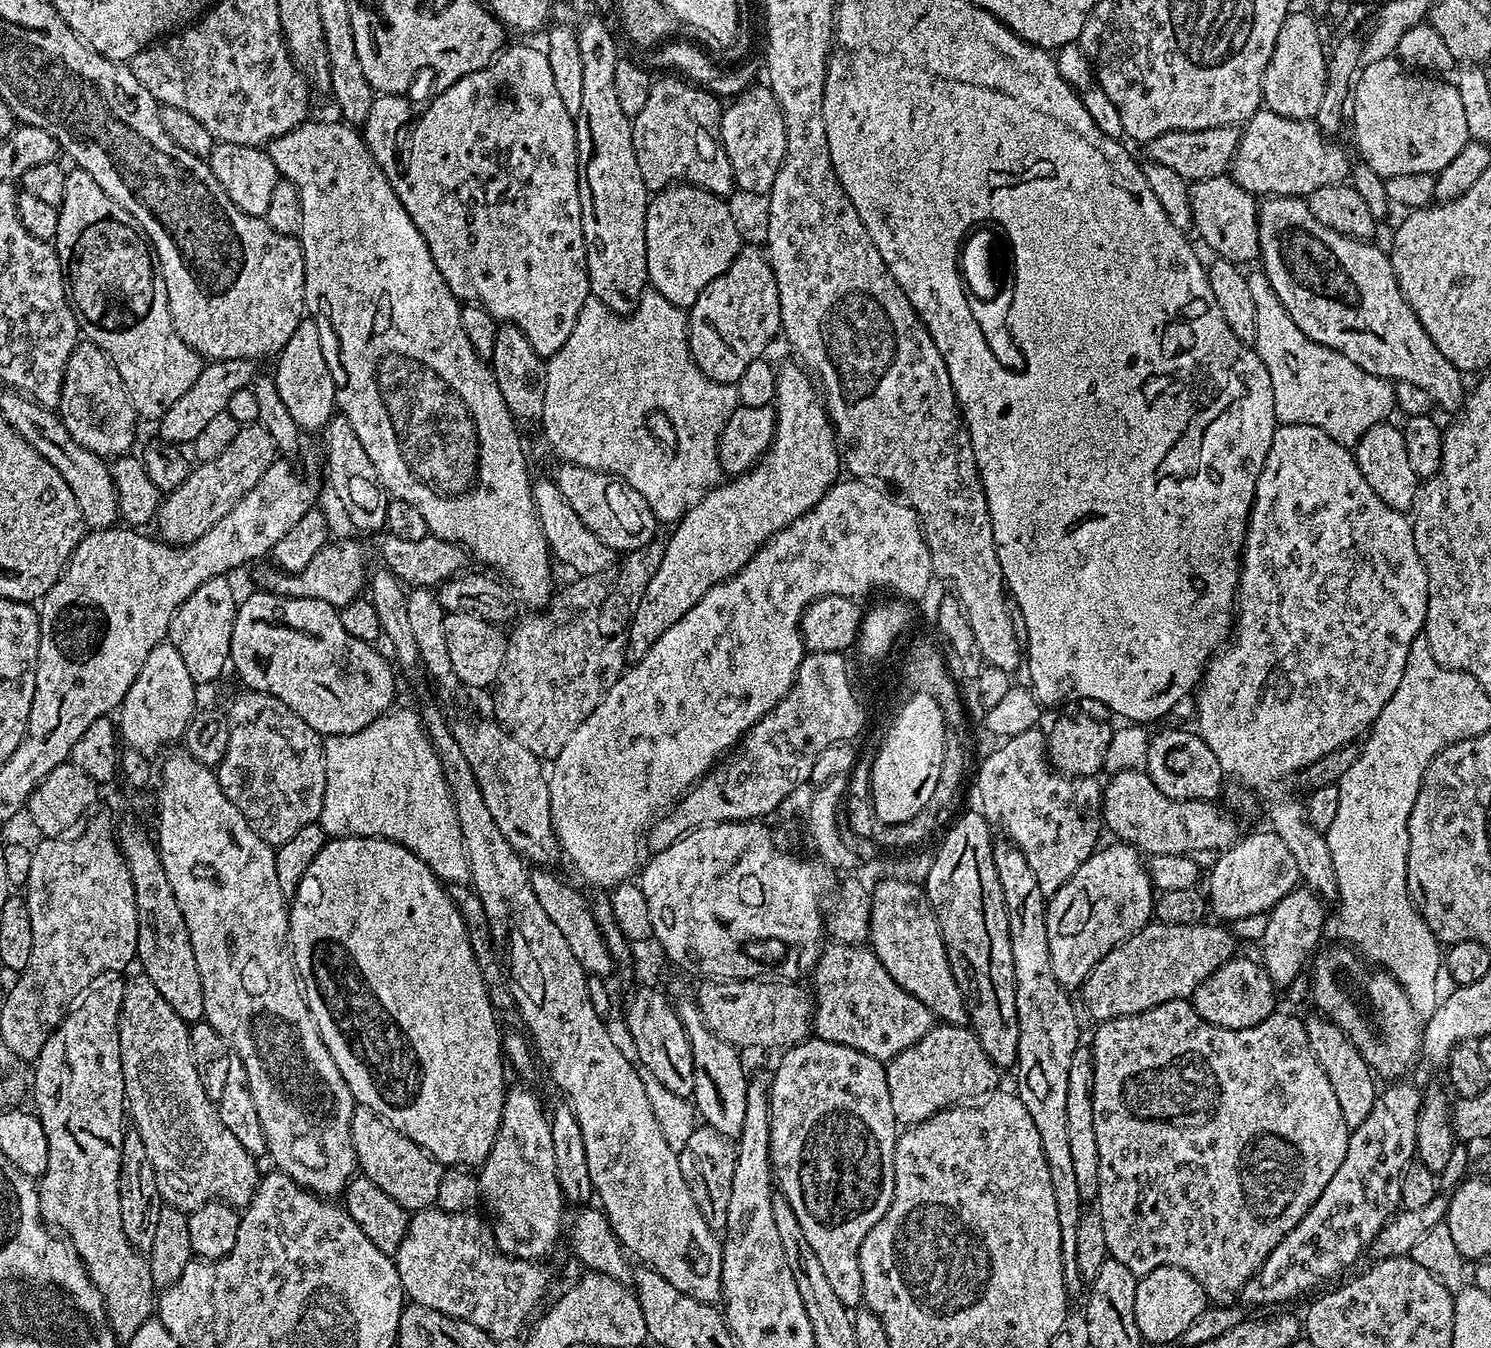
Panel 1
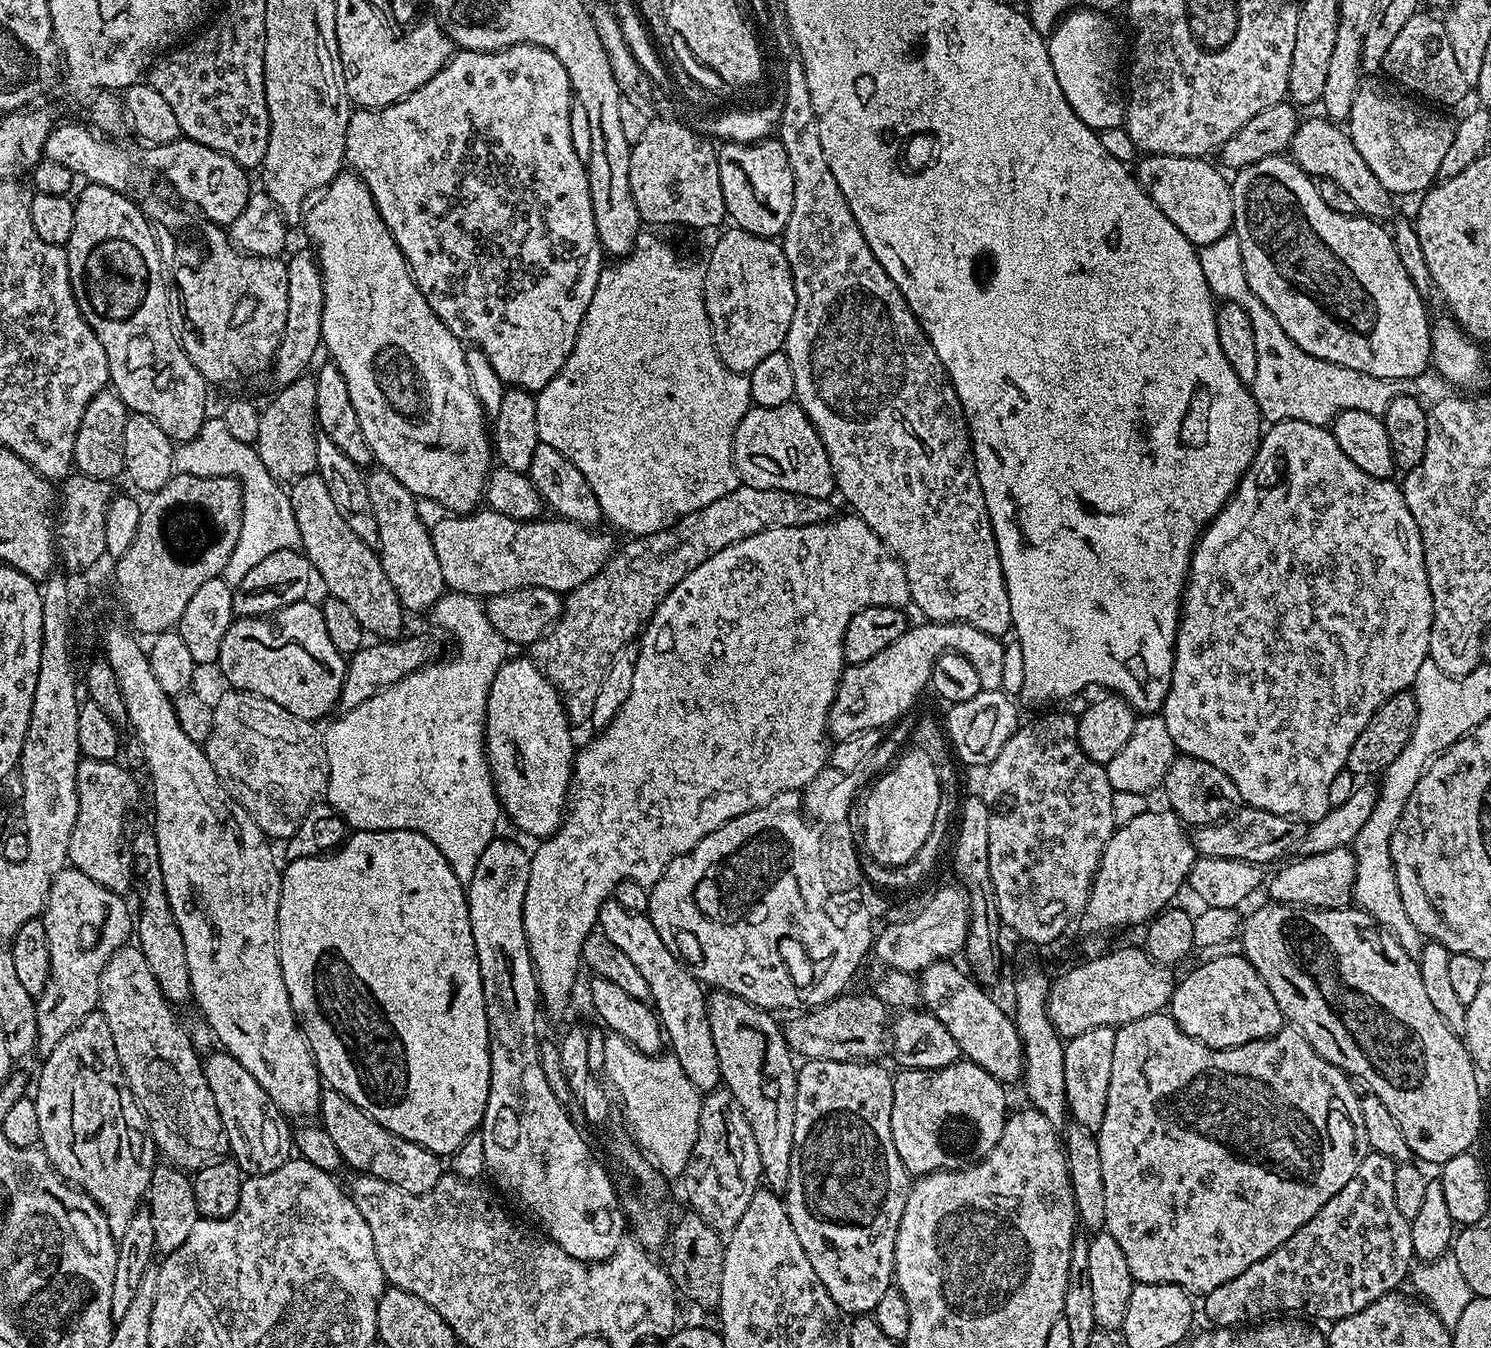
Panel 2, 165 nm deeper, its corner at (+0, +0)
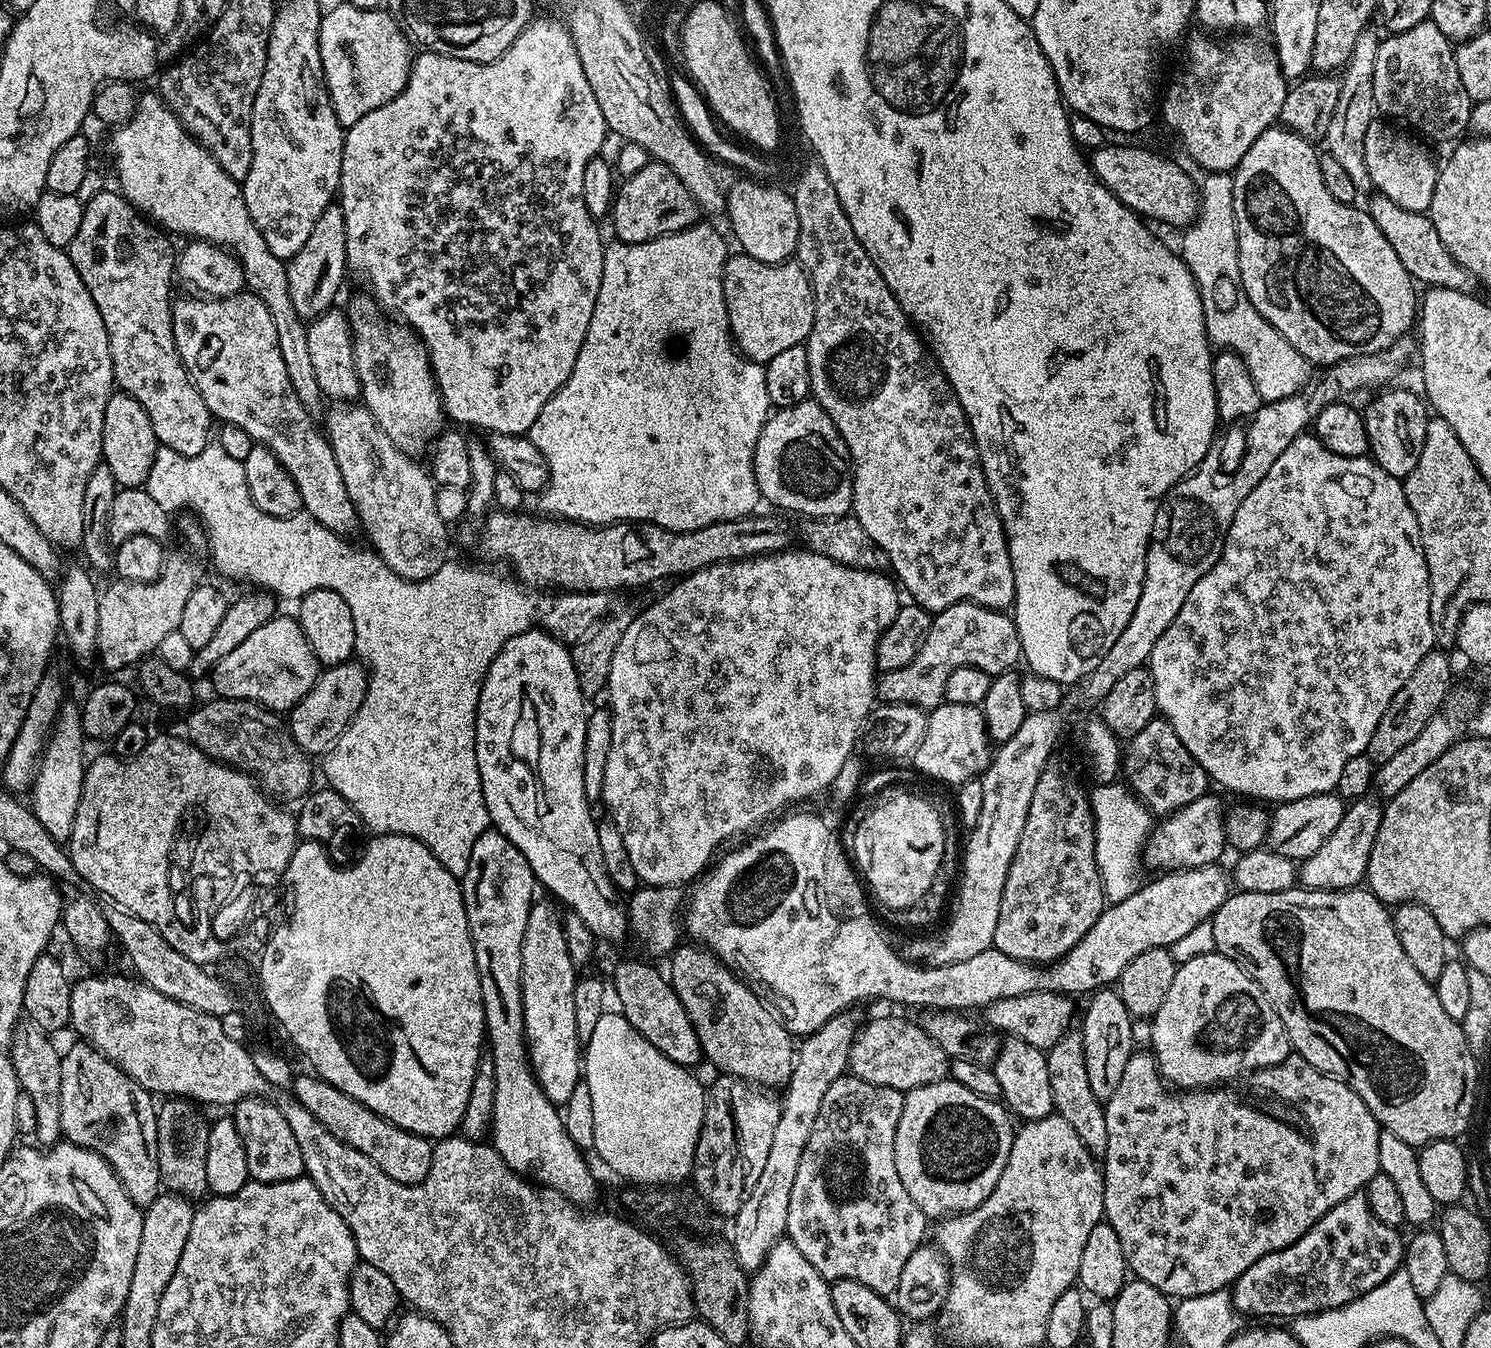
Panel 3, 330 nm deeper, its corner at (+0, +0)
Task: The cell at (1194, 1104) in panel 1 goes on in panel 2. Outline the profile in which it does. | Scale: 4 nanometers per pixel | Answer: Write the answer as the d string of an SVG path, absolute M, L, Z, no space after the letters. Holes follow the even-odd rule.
M1167 1011L1155 1012L1146 1018L1138 1018L1129 1024L1121 1024L1114 1038L1114 1062L1110 1069L1110 1094L1106 1094L1106 1118L1096 1136L1098 1154L1102 1154L1102 1183L1106 1185L1106 1222L1104 1228L1118 1242L1122 1254L1126 1254L1126 1266L1130 1266L1133 1281L1138 1284L1177 1284L1190 1294L1207 1294L1222 1282L1238 1278L1242 1270L1250 1270L1254 1262L1266 1258L1282 1242L1286 1242L1350 1178L1354 1170L1362 1166L1362 1158L1369 1154L1366 1142L1366 1126L1362 1126L1360 1096L1352 1089L1353 1081L1335 1068L1297 1028L1285 1026L1278 1034L1254 1042L1246 1042L1233 1048L1211 1048L1186 1034L1174 1022Z

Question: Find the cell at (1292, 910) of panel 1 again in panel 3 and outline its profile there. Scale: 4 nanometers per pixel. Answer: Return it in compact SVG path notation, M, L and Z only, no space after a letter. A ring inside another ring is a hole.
M1356 799L1344 809L1342 822L1310 858L1299 865L1298 880L1303 887L1317 888L1327 892L1344 892L1365 883L1370 862L1370 850L1374 850L1374 838L1378 838L1378 826L1382 822L1384 809L1379 799Z

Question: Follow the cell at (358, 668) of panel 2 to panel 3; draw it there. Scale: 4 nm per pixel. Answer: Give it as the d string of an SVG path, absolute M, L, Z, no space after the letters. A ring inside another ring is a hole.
M356 660L329 665L315 686L289 713L288 729L292 740L310 756L327 753L365 701L369 675L368 670Z

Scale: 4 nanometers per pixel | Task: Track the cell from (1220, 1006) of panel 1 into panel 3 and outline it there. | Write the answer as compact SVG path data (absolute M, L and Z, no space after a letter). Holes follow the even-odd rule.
M1204 950L1198 956L1189 956L1177 967L1174 982L1166 998L1162 998L1162 1006L1158 1006L1155 1016L1151 1017L1150 1024L1150 1051L1156 1057L1160 1074L1169 1085L1180 1090L1203 1090L1220 1086L1251 1074L1258 1068L1280 1064L1290 1055L1282 1018L1278 1018L1274 1006L1258 982L1251 980L1234 961L1215 950Z

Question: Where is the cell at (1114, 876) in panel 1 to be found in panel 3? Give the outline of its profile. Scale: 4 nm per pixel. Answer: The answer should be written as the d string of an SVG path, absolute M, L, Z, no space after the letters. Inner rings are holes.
M1213 794L1200 796L1194 802L1182 806L1176 812L1163 817L1153 827L1144 845L1143 863L1156 870L1179 870L1182 868L1201 868L1216 864L1226 849L1224 838L1224 817L1226 804Z

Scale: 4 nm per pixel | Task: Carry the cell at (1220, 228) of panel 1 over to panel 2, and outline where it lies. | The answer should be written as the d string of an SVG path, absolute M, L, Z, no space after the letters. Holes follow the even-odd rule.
M1144 154L1139 157L1134 168L1136 181L1140 183L1144 193L1154 202L1154 206L1158 206L1158 210L1162 210L1162 214L1166 214L1166 218L1170 218L1170 222L1174 222L1174 226L1178 226L1178 230L1182 230L1182 234L1186 234L1188 241L1197 246L1218 242L1218 238L1222 238L1228 232L1233 231L1232 185L1229 177L1224 177L1223 174L1225 175L1225 173L1215 163L1212 165L1212 162L1211 159L1198 156L1153 156Z

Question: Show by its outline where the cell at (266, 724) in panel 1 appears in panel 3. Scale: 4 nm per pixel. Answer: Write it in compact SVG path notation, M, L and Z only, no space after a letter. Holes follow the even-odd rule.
M212 698L209 704L204 704L201 708L193 707L187 716L186 736L195 748L206 753L211 760L219 760L222 764L230 764L247 772L277 801L299 801L313 787L313 761L292 740L285 721L277 713L248 700Z

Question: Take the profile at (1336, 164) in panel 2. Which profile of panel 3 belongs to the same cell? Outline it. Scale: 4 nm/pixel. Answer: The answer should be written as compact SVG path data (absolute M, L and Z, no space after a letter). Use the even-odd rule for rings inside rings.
M1379 194L1373 195L1373 197L1373 200L1366 204L1366 211L1378 226L1378 230L1382 230L1386 242L1390 242L1390 246L1394 246L1394 254L1398 254L1402 266L1406 266L1413 281L1433 288L1473 291L1472 275L1453 258L1450 250L1446 250L1446 246L1442 246L1442 238L1438 238L1438 230L1434 230L1431 216L1422 212L1406 210L1402 206L1398 206L1398 202L1390 202L1390 198Z

